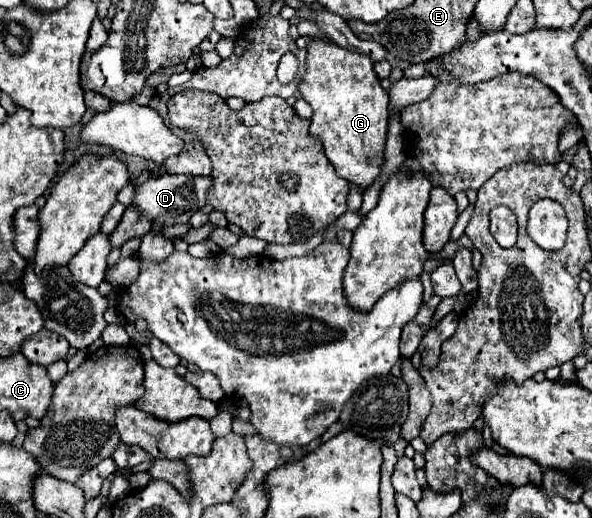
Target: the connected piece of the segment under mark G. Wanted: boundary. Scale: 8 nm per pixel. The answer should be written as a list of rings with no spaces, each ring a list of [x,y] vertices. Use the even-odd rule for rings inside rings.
[[[311,37],[307,45],[307,71],[299,83],[299,93],[313,109],[311,133],[323,143],[335,171],[367,189],[381,173],[379,165],[383,161],[389,121],[389,95],[373,71],[373,59]]]

